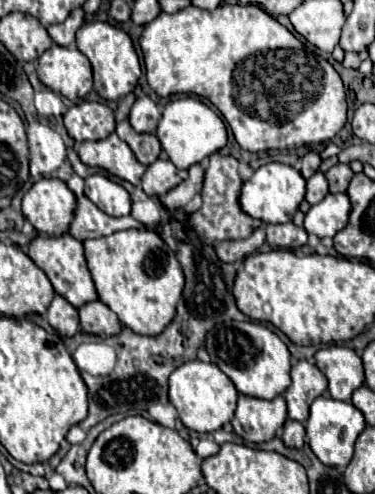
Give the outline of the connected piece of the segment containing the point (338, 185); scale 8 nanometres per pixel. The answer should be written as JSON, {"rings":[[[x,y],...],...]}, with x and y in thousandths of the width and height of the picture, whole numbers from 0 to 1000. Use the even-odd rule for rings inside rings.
{"rings":[[[904,330],[904,334],[883,338],[883,342],[867,350],[867,358],[872,358],[872,366],[877,366],[877,387],[883,387],[883,391],[904,391],[904,387],[925,387],[931,366],[936,366],[936,358],[941,358],[941,346],[931,342],[931,334]]]}

